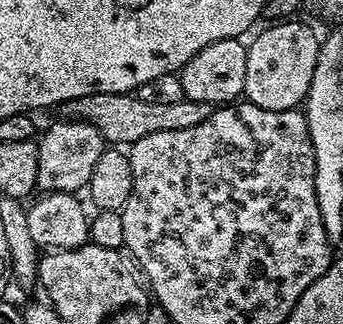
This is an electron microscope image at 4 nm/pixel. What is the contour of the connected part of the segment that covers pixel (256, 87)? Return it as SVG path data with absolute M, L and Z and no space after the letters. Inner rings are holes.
M282 20L270 24L263 34L249 43L248 72L244 72L245 101L265 110L293 110L301 107L310 91L318 59L319 35L314 35L302 22Z

